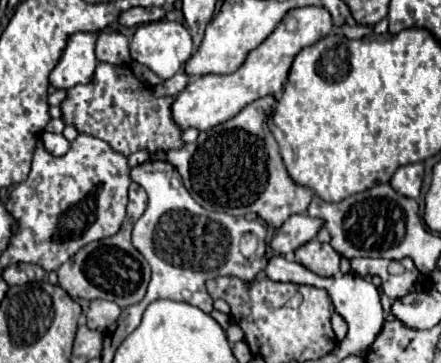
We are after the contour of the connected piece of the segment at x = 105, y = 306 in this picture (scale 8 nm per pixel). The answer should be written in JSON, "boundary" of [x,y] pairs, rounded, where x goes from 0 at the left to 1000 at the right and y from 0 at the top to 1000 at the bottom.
{"boundary":[[[218,824],[204,835],[204,851],[195,862],[200,873],[200,901],[218,906],[218,912],[236,912],[240,901],[249,901],[268,873],[272,873],[272,846],[254,829],[231,829]]]}

